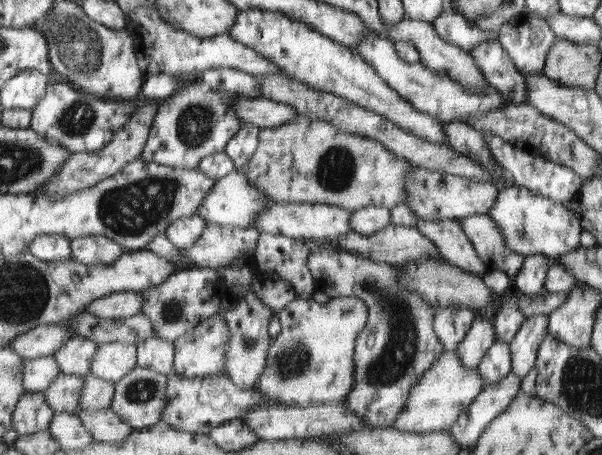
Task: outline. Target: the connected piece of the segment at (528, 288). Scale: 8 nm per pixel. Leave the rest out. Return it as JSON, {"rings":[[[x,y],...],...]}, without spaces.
{"rings":[[[534,255],[525,257],[524,265],[515,276],[515,286],[519,293],[525,295],[537,295],[544,293],[544,281],[551,266],[549,258],[545,255]]]}

